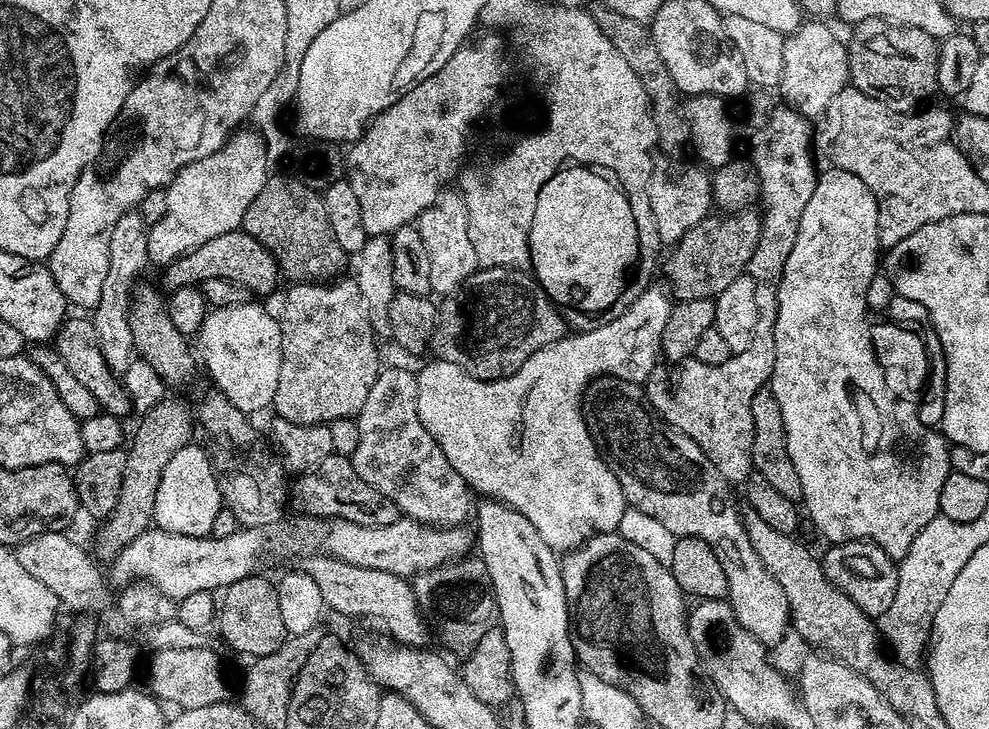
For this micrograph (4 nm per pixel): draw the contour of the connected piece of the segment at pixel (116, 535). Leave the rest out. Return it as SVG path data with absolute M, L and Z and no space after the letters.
M165 398L158 406L139 417L140 425L132 436L132 445L127 445L126 470L122 470L122 491L118 494L118 506L103 521L96 532L97 561L111 562L138 534L147 532L154 524L154 498L158 494L158 482L162 482L162 470L178 450L193 443L194 412L180 400Z

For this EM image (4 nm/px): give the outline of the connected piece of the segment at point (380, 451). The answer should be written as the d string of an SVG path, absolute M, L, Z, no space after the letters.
M385 367L380 371L374 386L370 386L370 394L366 394L366 402L362 402L362 410L357 412L354 417L357 448L350 455L350 459L354 470L358 470L358 478L362 478L362 482L368 482L374 490L378 490L378 494L385 496L395 506L397 513L403 514L409 520L415 520L418 524L427 524L438 528L460 526L465 523L464 519L467 516L469 519L470 513L474 508L474 503L472 504L472 499L474 498L470 493L467 482L462 478L462 474L458 474L458 470L454 470L454 466L450 466L450 458L446 458L446 454L442 454L442 446L438 442L434 442L430 430L426 430L426 426L422 426L422 422L418 418L418 410L416 409L416 378L417 373L415 371L407 372L404 368Z

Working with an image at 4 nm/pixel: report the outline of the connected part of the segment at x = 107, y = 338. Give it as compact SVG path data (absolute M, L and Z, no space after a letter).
M136 210L122 214L122 218L114 222L114 230L110 230L110 264L106 270L106 282L102 282L102 296L90 312L102 358L116 374L123 374L129 362L134 359L128 305L132 302L132 290L138 280L136 275L150 264L148 230L149 225L144 223Z

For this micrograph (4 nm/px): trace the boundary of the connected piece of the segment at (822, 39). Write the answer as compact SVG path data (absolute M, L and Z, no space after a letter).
M810 18L803 21L795 31L784 39L783 46L783 70L780 75L778 90L784 94L787 105L794 107L810 120L821 117L833 100L834 95L840 93L851 81L849 74L849 58L847 45L834 34L825 21L818 18Z

